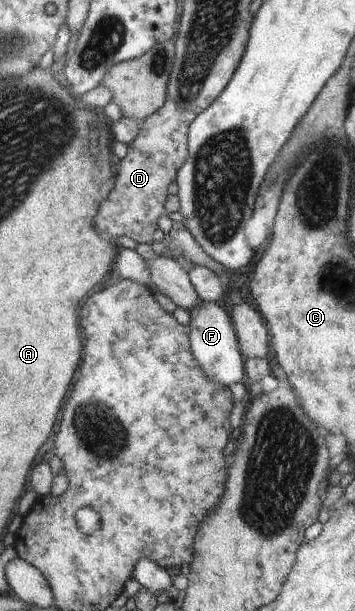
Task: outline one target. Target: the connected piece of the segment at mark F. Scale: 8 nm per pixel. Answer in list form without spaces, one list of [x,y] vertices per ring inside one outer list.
[[[199,301],[190,308],[188,327],[192,353],[211,382],[215,381],[222,387],[230,387],[237,382],[247,382],[244,369],[245,357],[239,350],[231,315],[221,305],[213,301]]]

